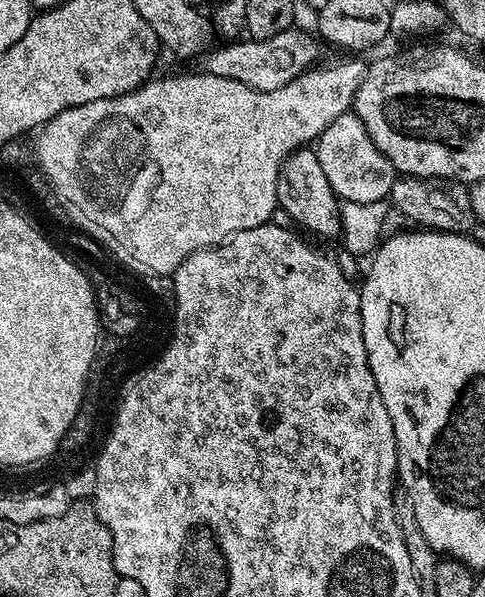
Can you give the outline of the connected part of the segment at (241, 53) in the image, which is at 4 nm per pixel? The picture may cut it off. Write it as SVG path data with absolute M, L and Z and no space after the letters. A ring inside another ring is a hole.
M297 27L288 29L284 34L276 34L276 38L252 40L249 38L230 42L227 48L211 50L201 57L200 68L203 72L211 72L213 76L223 76L241 84L247 84L256 90L280 90L288 86L301 74L319 63L319 41L306 32L298 32ZM238 43L239 44L234 44ZM318 43L318 44L317 44Z

